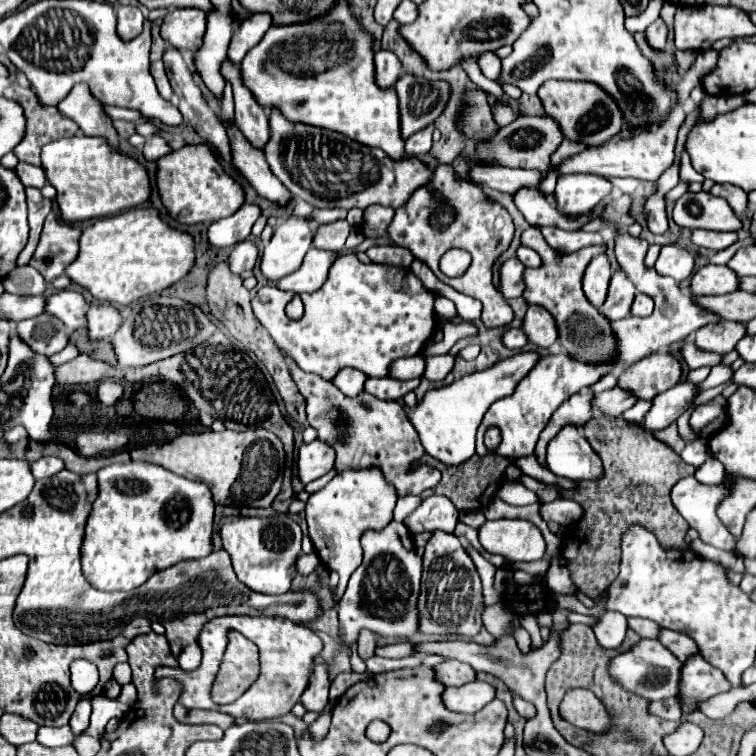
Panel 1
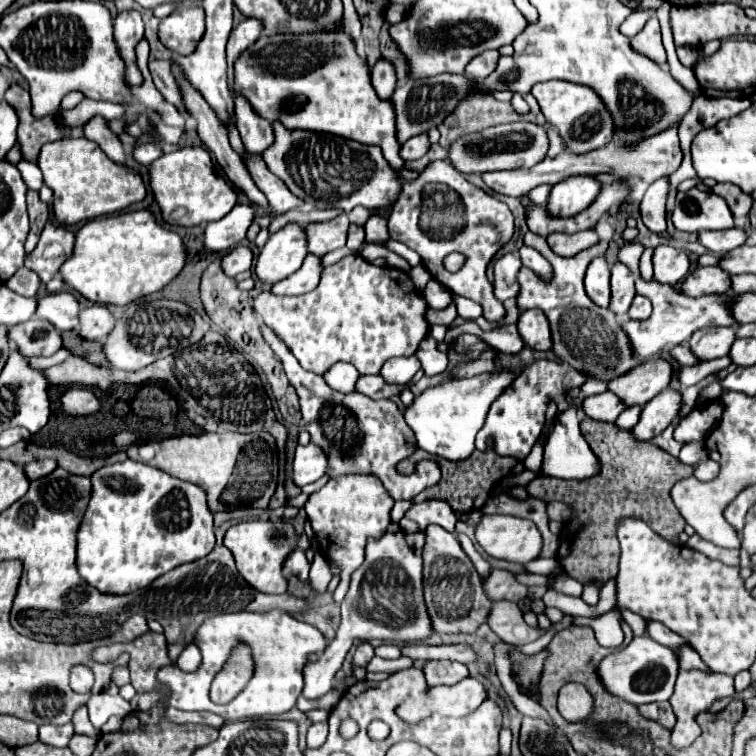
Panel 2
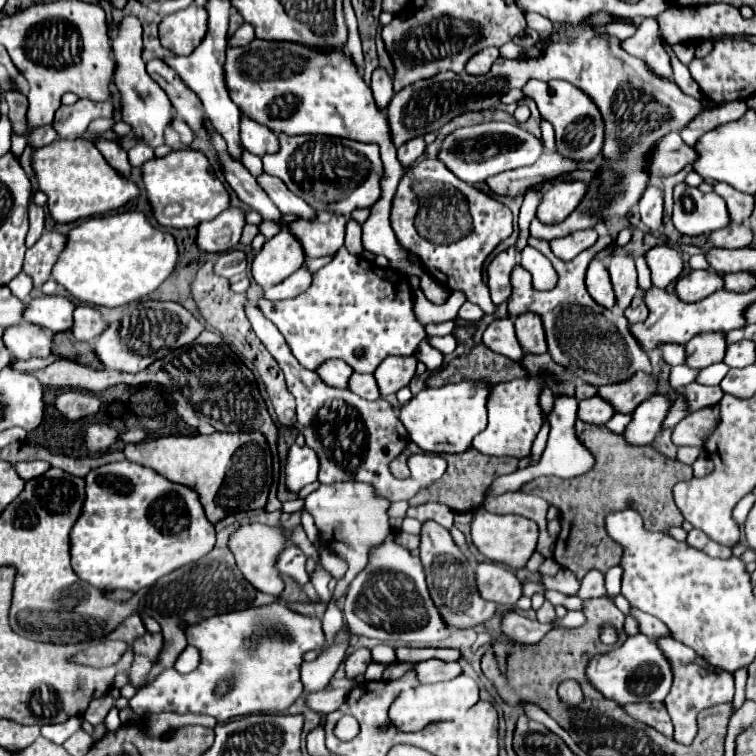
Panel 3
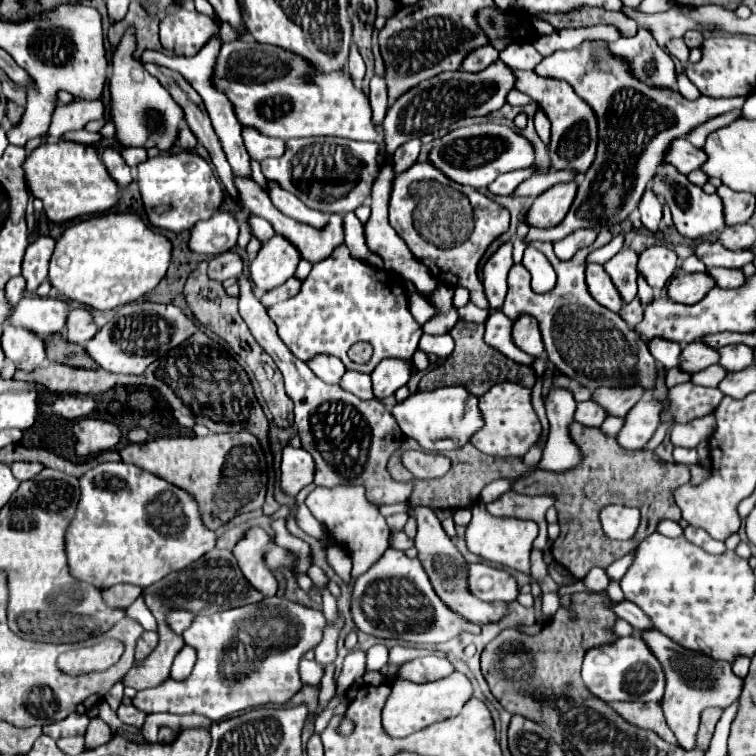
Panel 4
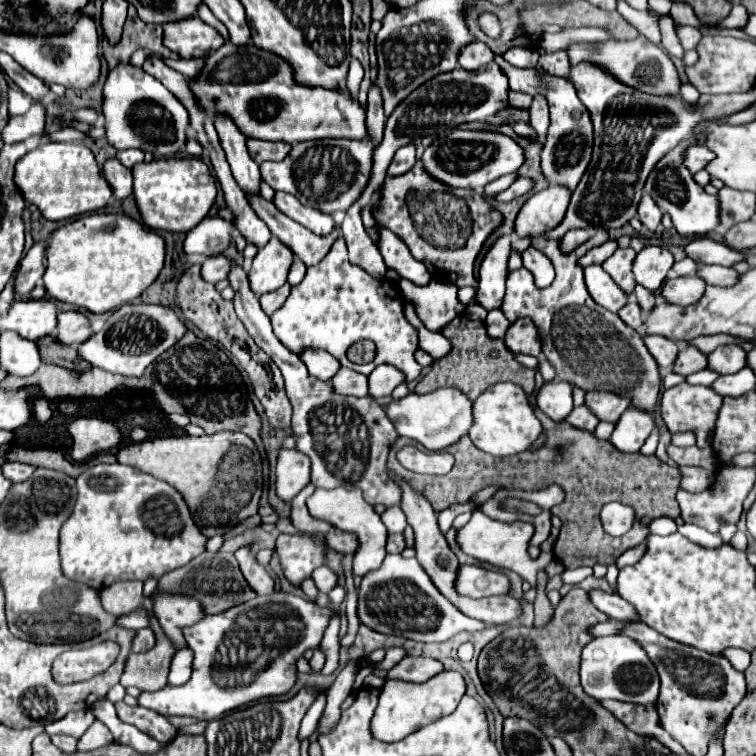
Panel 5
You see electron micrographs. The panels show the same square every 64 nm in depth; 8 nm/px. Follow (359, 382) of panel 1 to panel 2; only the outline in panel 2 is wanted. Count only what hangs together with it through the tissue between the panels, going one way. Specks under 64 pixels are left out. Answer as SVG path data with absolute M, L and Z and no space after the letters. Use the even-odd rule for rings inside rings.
M338 362L336 366L332 366L332 370L328 370L328 374L324 374L324 380L328 382L328 386L332 386L338 392L354 392L354 384L358 380L358 370L350 364L342 364Z

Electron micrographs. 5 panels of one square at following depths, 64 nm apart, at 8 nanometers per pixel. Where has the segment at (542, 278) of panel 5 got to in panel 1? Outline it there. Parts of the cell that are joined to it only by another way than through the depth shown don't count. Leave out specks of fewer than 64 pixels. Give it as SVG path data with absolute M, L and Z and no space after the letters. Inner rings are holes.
M520 246L518 252L516 252L516 256L518 256L518 260L520 260L524 266L530 266L530 268L540 266L540 262L542 262L542 258L540 258L532 248L526 248L526 246Z

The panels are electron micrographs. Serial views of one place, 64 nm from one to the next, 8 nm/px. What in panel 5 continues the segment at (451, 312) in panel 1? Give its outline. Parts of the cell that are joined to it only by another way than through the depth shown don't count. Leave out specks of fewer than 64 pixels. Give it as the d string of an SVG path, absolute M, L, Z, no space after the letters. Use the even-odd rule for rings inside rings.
M232 42L224 44L222 48L218 48L206 58L200 74L196 78L188 78L188 82L192 86L192 94L196 94L196 102L200 102L200 108L204 112L208 112L210 116L228 114L246 138L256 138L258 132L260 140L274 140L274 142L280 140L280 142L296 144L296 142L324 140L324 138L362 140L366 136L366 126L364 126L366 110L358 102L350 100L344 94L344 90L334 92L324 88L298 86L292 80L292 68L280 56L260 50L254 44L248 46L234 46ZM380 228L380 244L378 250L382 252L382 258L388 268L394 268L402 278L416 282L418 286L424 286L432 280L426 266L416 262L404 242L400 242L398 236L394 236L390 230Z

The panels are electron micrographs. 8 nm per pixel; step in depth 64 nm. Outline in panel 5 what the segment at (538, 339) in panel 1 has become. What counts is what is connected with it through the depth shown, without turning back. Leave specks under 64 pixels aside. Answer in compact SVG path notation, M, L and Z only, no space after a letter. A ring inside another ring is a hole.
M520 318L516 320L504 336L504 344L510 352L514 354L530 354L530 356L540 356L542 348L540 348L540 338L536 332L536 326L532 324L530 318Z

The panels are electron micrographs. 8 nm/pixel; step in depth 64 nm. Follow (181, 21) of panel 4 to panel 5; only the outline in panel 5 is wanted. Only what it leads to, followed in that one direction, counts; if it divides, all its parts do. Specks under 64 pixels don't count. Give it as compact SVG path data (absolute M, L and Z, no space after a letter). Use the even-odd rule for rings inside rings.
M200 18L164 24L164 46L180 58L204 58L222 44L222 36Z

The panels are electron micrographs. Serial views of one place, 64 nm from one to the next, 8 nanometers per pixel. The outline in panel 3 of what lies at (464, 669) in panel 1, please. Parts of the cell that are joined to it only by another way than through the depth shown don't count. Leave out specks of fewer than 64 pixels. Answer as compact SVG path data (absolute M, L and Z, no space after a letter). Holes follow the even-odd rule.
M434 658L424 660L424 662L416 662L412 666L412 670L416 672L416 678L420 684L434 684L434 682L452 680L462 672L458 662L444 662L444 660L434 660Z

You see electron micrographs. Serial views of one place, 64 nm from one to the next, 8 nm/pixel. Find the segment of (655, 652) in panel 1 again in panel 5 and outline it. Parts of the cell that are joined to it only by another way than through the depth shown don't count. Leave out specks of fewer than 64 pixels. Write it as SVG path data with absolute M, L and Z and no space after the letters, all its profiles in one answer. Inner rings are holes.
M602 636L588 642L582 648L580 678L584 692L596 700L612 698L632 704L654 704L660 688L656 668L648 660L646 652L626 636Z

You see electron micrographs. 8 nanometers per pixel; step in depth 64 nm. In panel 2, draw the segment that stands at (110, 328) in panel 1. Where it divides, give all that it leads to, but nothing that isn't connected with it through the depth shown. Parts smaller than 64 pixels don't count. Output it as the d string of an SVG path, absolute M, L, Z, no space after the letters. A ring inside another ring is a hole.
M88 306L82 308L78 334L84 340L104 340L114 326L114 316L104 306Z

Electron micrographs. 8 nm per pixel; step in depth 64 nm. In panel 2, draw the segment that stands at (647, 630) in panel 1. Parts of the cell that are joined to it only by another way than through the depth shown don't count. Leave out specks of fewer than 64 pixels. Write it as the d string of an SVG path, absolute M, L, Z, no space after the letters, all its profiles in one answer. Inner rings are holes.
M618 606L618 610L622 612L622 616L624 616L624 620L626 620L626 624L632 628L632 632L634 632L634 636L644 636L646 634L646 620L642 618L642 616L638 616L638 614L634 614L632 610L624 610L622 606Z

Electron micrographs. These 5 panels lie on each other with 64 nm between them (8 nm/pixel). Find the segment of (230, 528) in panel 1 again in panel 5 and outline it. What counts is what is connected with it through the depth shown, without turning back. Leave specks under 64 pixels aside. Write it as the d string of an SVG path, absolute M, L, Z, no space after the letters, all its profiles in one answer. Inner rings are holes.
M240 548L242 552L236 552L236 560L240 564L240 570L246 578L246 582L250 584L250 588L256 594L270 594L274 590L274 580L270 578L270 574L256 562L256 558L250 554L248 548ZM248 550L248 552L244 552Z

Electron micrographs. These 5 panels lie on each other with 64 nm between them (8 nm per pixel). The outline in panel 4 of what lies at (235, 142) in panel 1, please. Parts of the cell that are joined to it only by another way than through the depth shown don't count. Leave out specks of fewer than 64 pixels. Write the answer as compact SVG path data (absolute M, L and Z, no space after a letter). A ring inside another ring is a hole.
M268 182L268 188L270 188L270 190L268 190L268 196L270 196L272 204L274 204L282 214L286 214L288 218L294 218L294 220L298 220L298 222L304 222L304 224L308 224L308 226L318 226L318 230L322 230L322 228L328 224L326 214L304 206L294 194L288 194L288 192L282 190L276 182Z

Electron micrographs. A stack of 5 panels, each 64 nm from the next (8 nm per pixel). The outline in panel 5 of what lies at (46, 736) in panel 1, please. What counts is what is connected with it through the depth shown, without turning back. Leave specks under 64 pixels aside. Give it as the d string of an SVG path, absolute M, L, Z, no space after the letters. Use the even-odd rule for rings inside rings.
M90 710L72 712L72 714L66 714L64 718L56 720L56 722L50 722L46 726L46 732L48 734L68 734L68 736L80 738L90 728L90 724L94 724L94 722L96 722L96 718Z

